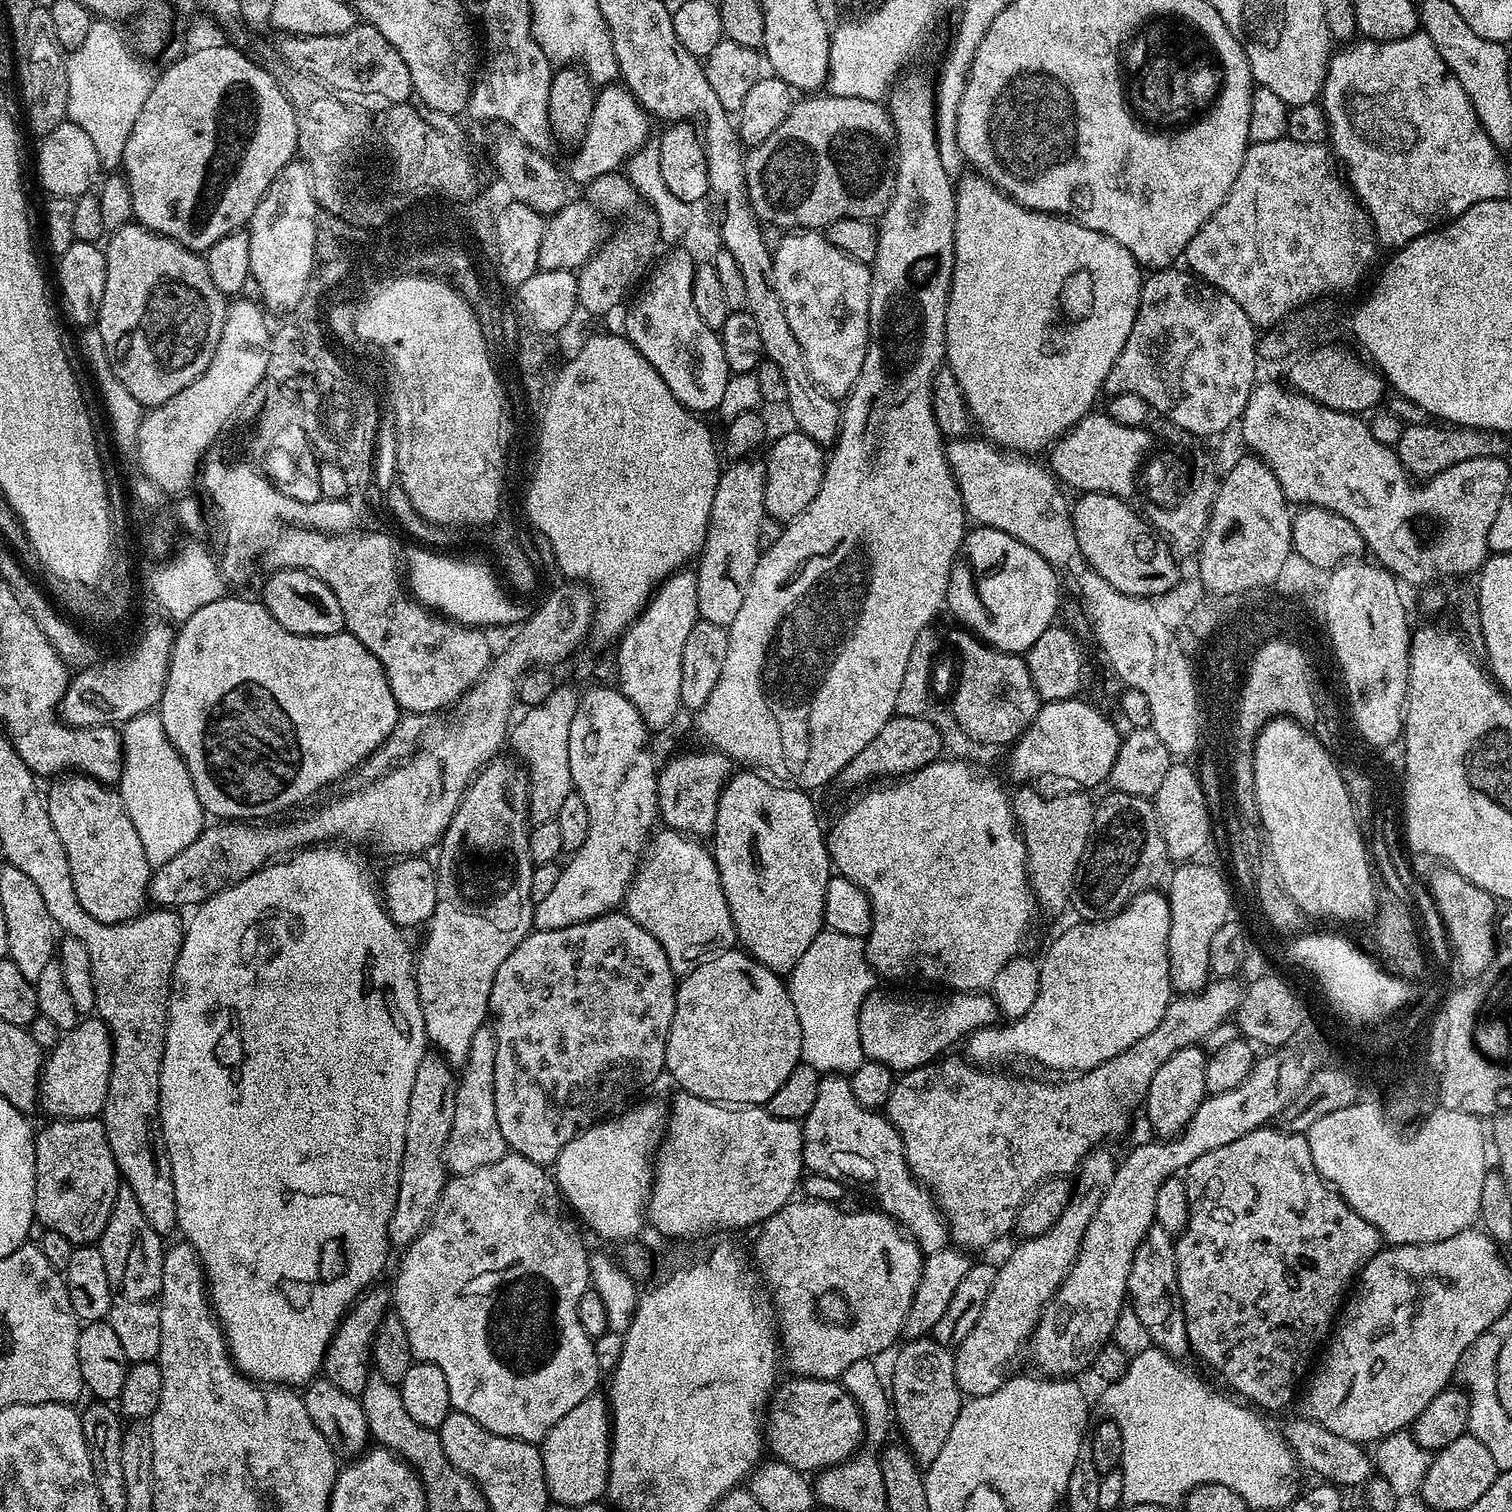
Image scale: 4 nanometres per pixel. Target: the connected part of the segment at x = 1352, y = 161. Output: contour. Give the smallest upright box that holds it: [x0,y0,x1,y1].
[1322,30,1509,250]

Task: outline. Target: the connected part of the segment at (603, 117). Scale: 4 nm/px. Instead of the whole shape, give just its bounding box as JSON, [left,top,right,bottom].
[579,86,649,178]

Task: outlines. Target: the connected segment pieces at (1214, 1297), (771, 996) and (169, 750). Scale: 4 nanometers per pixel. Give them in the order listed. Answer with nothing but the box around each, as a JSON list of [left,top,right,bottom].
[[1176,1126,1382,1410],[664,950,802,1106],[118,713,206,868]]

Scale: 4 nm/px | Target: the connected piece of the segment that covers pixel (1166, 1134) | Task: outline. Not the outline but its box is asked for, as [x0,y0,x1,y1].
[1146,1046,1208,1138]

